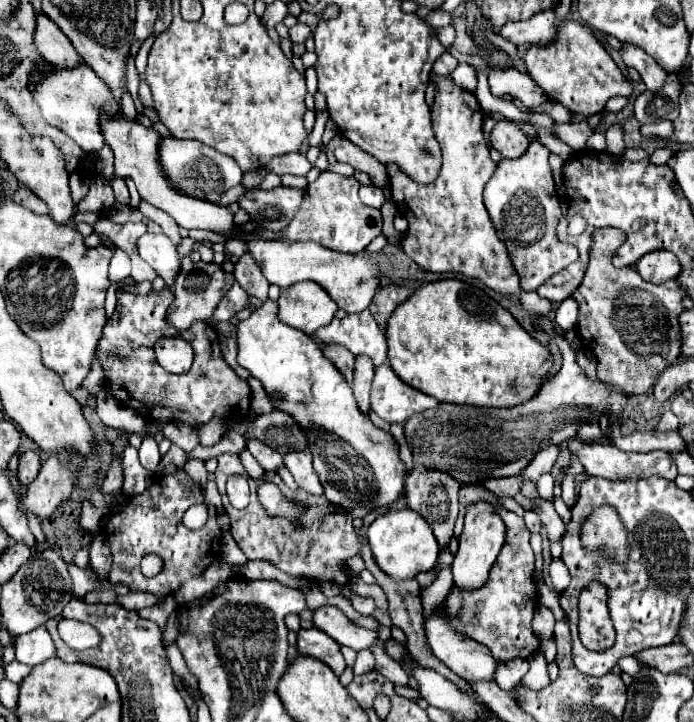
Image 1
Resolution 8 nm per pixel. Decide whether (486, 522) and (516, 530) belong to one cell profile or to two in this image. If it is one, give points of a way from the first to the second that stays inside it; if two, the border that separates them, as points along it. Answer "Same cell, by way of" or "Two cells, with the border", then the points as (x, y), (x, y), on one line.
Two cells, with the border (487, 579), (490, 576), (492, 565), (495, 563), (506, 540), (506, 526), (501, 516), (498, 515), (496, 507)

